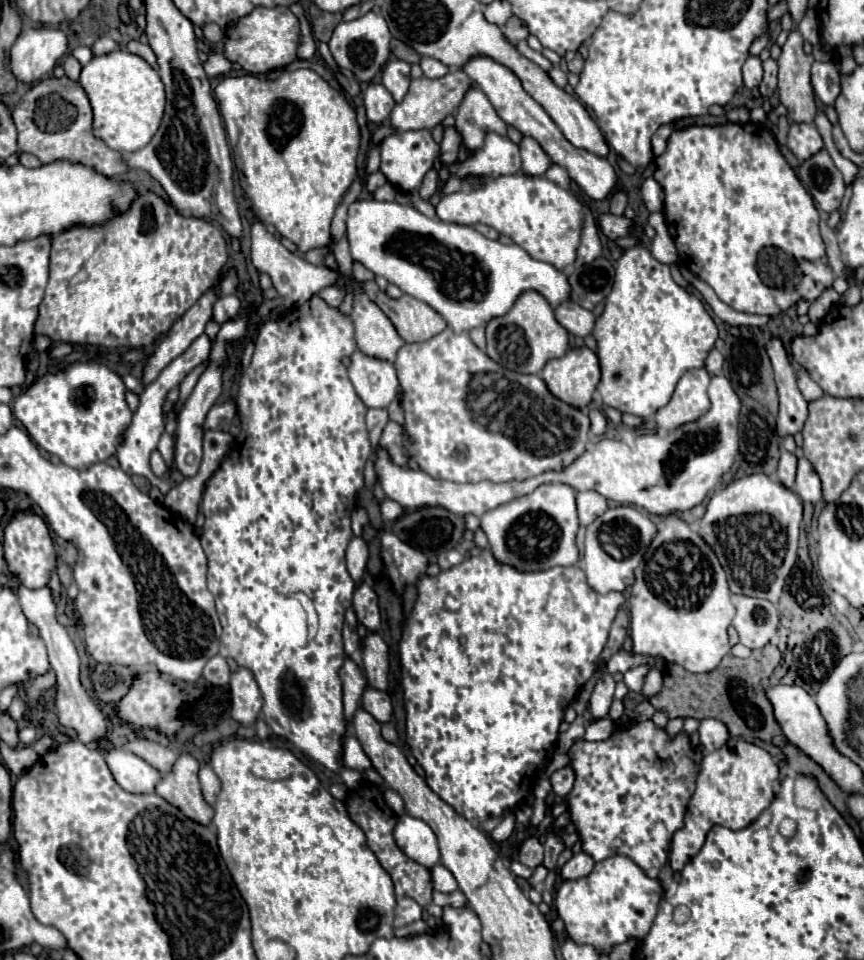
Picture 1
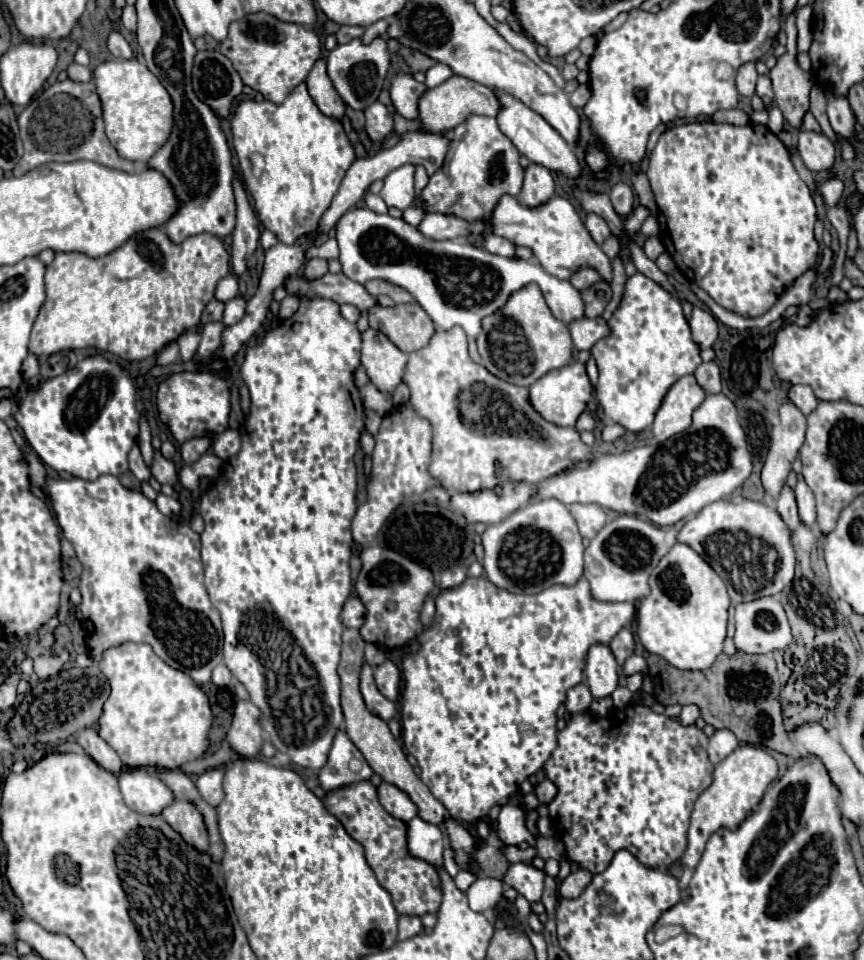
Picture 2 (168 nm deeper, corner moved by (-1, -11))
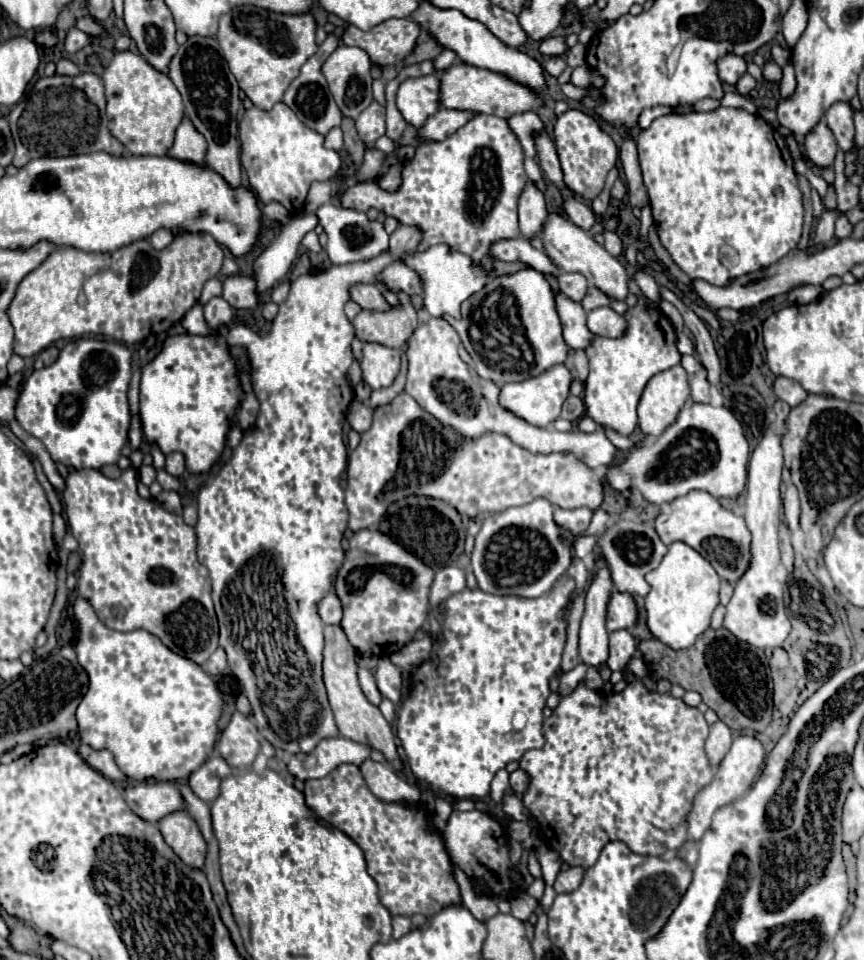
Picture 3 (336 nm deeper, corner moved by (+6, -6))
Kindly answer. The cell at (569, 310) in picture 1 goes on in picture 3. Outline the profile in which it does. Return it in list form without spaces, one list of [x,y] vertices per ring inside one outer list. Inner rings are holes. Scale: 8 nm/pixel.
[[[609,306],[595,308],[587,314],[587,328],[597,336],[621,336],[625,330],[625,320],[617,312],[613,312]]]

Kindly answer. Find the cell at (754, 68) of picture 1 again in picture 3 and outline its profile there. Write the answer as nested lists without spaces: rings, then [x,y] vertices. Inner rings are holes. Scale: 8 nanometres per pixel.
[[[733,54],[723,56],[723,58],[717,62],[717,66],[719,66],[719,76],[721,76],[721,80],[727,82],[727,84],[731,84],[731,86],[735,86],[737,80],[747,72],[745,60],[743,60],[741,56],[733,56]]]

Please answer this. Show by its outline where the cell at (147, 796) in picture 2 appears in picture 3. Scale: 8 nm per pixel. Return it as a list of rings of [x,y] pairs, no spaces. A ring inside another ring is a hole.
[[[137,782],[125,786],[125,802],[137,816],[149,822],[161,820],[177,808],[185,808],[175,782]]]

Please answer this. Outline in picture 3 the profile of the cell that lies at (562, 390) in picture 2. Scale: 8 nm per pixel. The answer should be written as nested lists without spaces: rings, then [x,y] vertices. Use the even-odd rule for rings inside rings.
[[[557,364],[557,366],[547,368],[543,374],[529,378],[529,380],[515,382],[515,384],[505,384],[501,388],[499,400],[501,400],[501,406],[509,408],[511,412],[515,412],[517,416],[521,416],[529,424],[545,428],[545,426],[553,424],[559,418],[561,406],[563,406],[563,402],[569,396],[571,382],[573,382],[573,372],[565,364]]]

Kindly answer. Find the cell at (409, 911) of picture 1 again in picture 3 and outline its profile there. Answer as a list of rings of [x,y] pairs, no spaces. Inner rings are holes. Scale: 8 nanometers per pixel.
[[[393,916],[393,938],[401,938],[411,930],[411,918],[407,916]]]

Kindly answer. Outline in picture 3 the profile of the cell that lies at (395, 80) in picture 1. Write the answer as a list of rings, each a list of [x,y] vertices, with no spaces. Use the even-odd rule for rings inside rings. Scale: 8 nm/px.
[[[419,76],[419,78],[407,78],[399,84],[397,90],[397,108],[403,114],[403,118],[419,128],[433,112],[437,112],[437,76]]]

